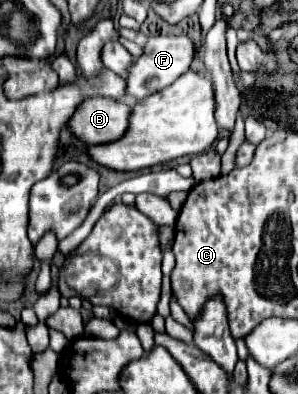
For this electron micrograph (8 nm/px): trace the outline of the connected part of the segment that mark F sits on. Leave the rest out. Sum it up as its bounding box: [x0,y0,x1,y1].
[125,37,195,101]

